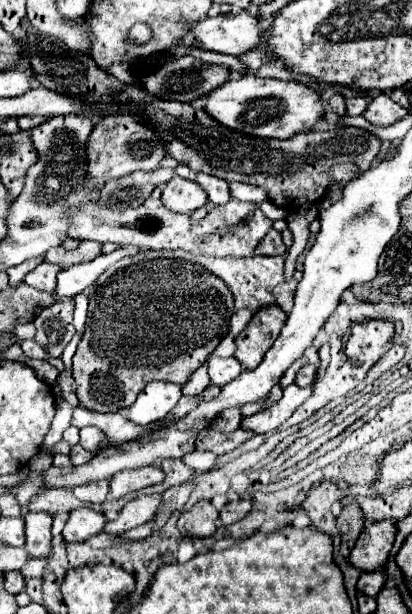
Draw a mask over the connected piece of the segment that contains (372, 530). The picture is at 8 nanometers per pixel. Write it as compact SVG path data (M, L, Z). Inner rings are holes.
M382 520L382 522L366 522L360 538L356 540L348 562L358 568L360 572L374 572L380 570L392 550L396 536L396 522Z

